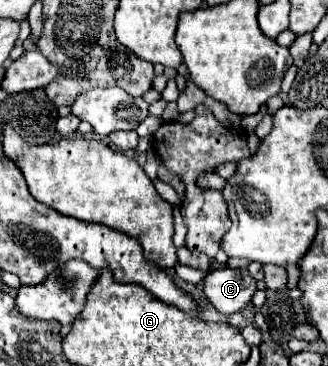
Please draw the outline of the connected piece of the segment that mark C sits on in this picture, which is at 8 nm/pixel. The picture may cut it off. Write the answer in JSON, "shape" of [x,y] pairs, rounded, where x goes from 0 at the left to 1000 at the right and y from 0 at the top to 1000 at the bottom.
{"shape":[[[659,735],[622,757],[622,806],[689,861],[744,850],[780,801],[780,762],[738,735]]]}

